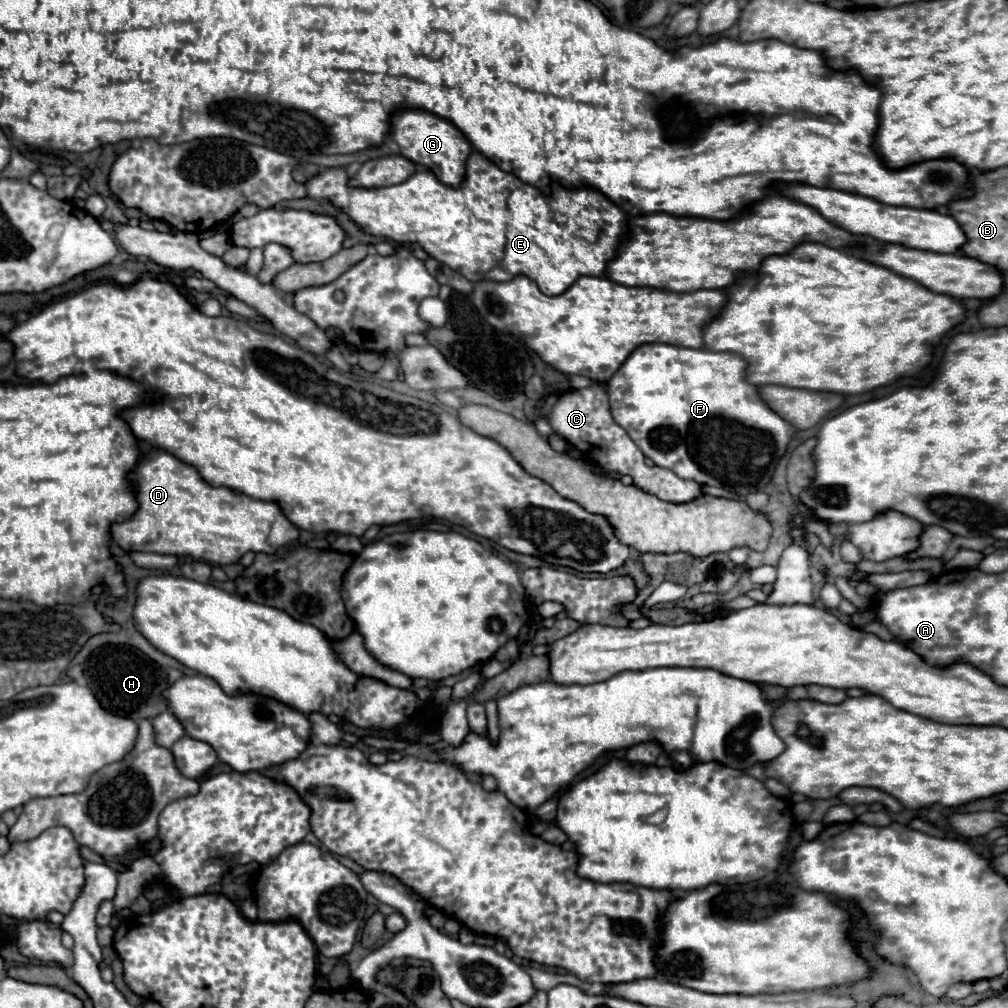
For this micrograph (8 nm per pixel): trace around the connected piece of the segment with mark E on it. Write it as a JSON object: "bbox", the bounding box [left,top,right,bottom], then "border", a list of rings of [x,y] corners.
{"bbox":[304,150,626,296],"border":[[[472,150],[466,160],[464,182],[458,188],[444,186],[432,170],[420,170],[408,180],[382,188],[354,188],[348,184],[346,168],[326,168],[304,182],[306,196],[326,200],[340,208],[364,234],[384,236],[398,244],[420,244],[426,254],[460,272],[468,280],[512,280],[518,274],[532,278],[548,296],[562,294],[578,276],[604,276],[606,262],[614,258],[618,242],[626,236],[626,216],[612,200],[590,186],[550,184],[550,194],[500,170],[492,160]]]}

